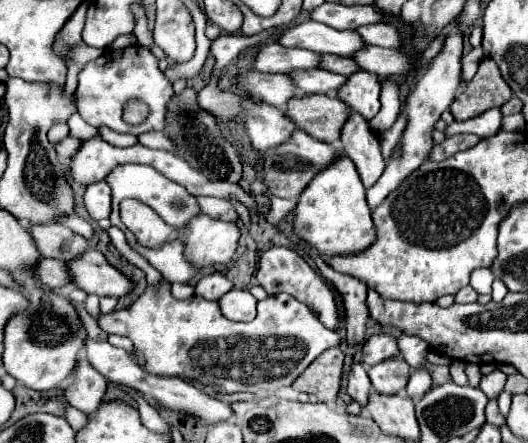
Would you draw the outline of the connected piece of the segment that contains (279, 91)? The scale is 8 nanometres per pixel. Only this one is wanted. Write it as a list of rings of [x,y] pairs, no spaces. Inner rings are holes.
[[[243,72],[237,82],[243,86],[243,90],[249,96],[263,100],[263,102],[267,102],[275,108],[281,108],[281,110],[285,110],[287,102],[299,94],[293,80],[287,74]]]

